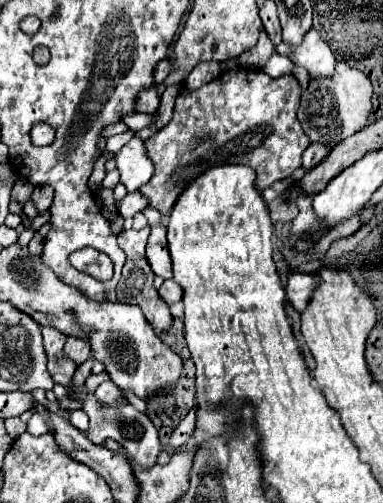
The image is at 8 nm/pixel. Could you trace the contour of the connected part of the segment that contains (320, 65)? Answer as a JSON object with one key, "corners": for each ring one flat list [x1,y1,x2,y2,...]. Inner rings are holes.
{"corners":[[311,29,307,33,307,37,303,39,303,45,291,49,291,45,281,43,275,47,275,51,279,55,289,57,295,65,301,65,309,71,309,75,313,77,321,77,321,75,331,75,333,67,335,67,335,57,329,49,329,45,319,37,319,33,315,29]]}

